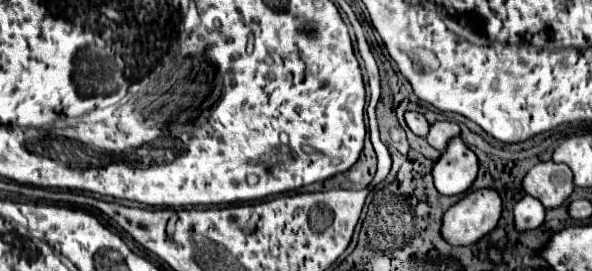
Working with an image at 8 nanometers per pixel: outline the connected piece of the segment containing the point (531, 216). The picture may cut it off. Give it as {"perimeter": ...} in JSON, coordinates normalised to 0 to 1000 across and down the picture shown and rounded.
{"perimeter":[[[887,720],[880,742],[870,749],[867,793],[870,793],[870,852],[897,852],[917,823],[921,771],[907,734]]]}

